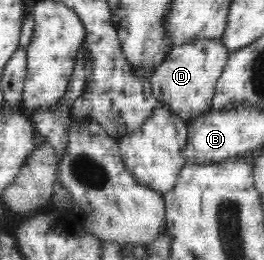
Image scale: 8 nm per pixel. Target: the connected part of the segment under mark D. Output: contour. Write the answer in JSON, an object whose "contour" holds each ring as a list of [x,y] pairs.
{"contour":[[[195,39],[173,47],[149,78],[155,99],[161,107],[167,107],[178,114],[184,124],[193,123],[205,112],[212,110],[216,82],[227,64],[230,53],[220,39]]]}

